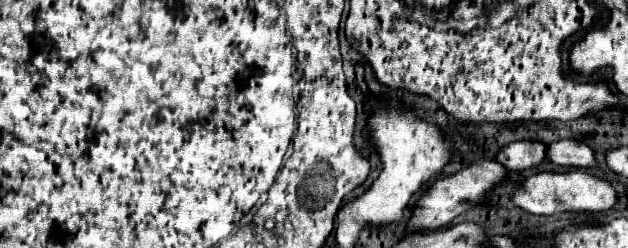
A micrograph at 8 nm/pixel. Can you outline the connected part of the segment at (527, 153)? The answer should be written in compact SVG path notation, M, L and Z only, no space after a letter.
M520 140L504 146L494 160L500 162L506 170L522 172L526 168L544 162L544 158L546 158L546 144L534 140Z

